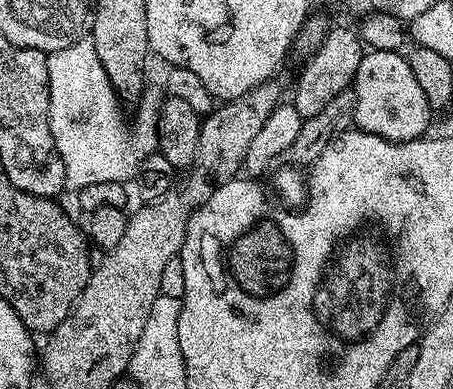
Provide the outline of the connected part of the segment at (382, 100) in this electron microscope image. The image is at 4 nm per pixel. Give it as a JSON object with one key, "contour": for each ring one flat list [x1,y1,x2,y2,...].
{"contour":[[379,49,363,52,352,92,357,128,389,141,417,141,427,136,432,110,420,83,416,83,416,75,412,75,409,60,401,52]]}

